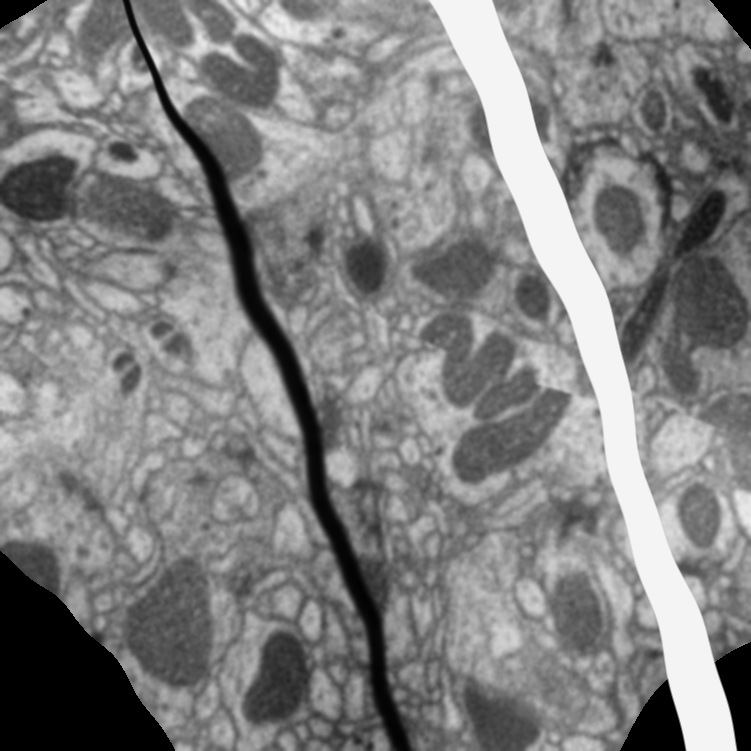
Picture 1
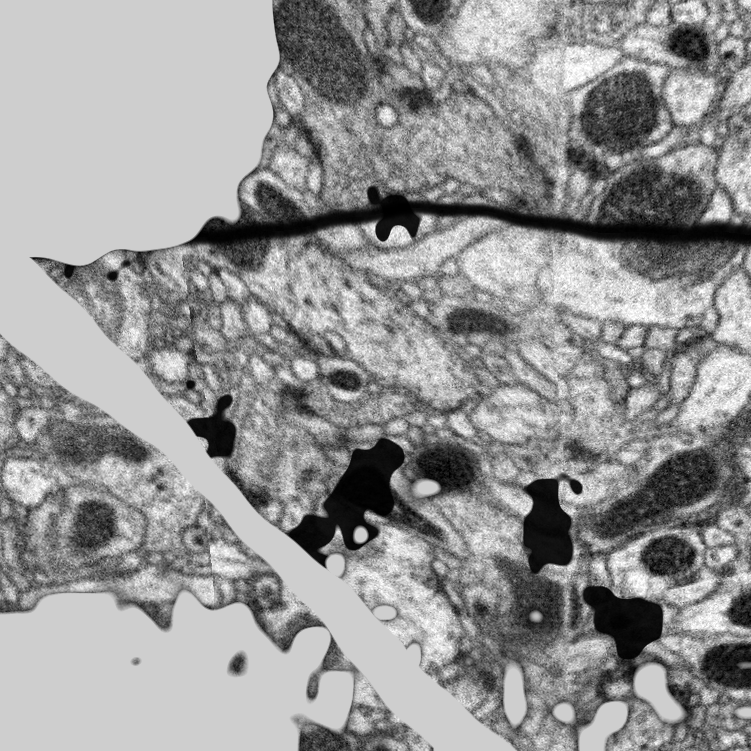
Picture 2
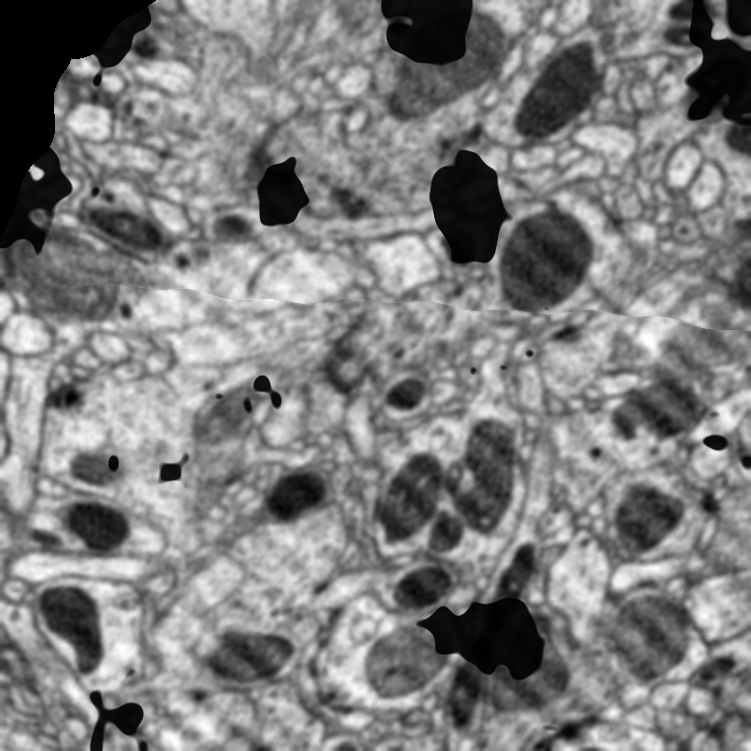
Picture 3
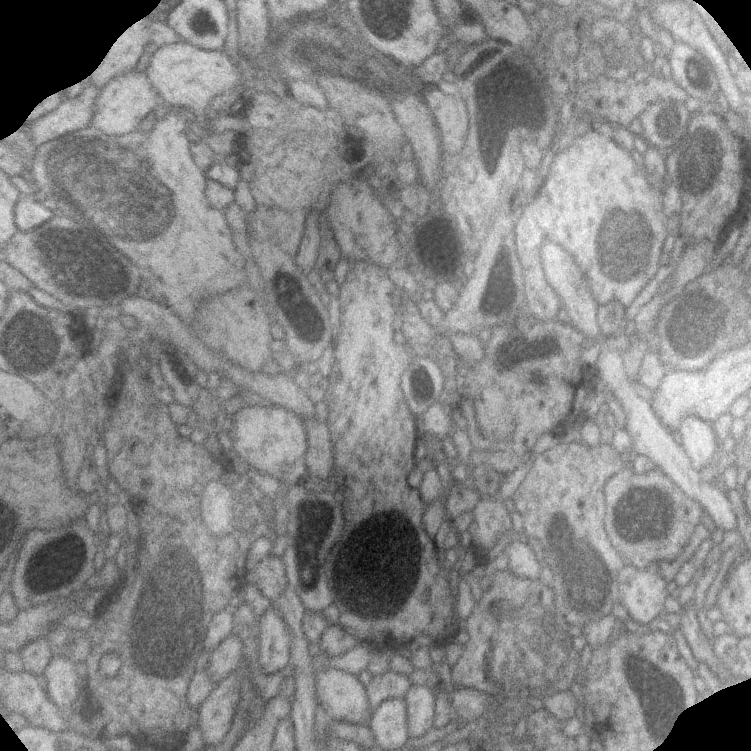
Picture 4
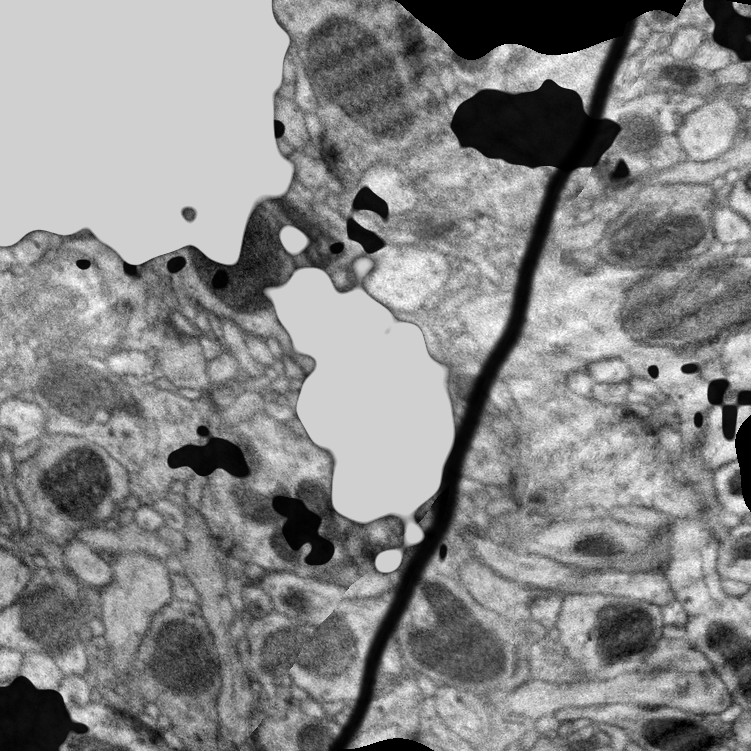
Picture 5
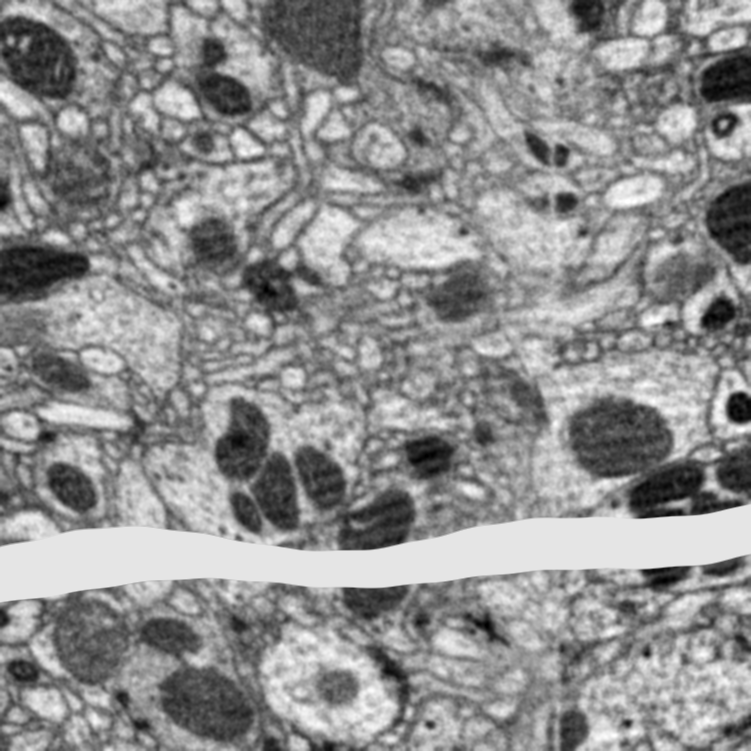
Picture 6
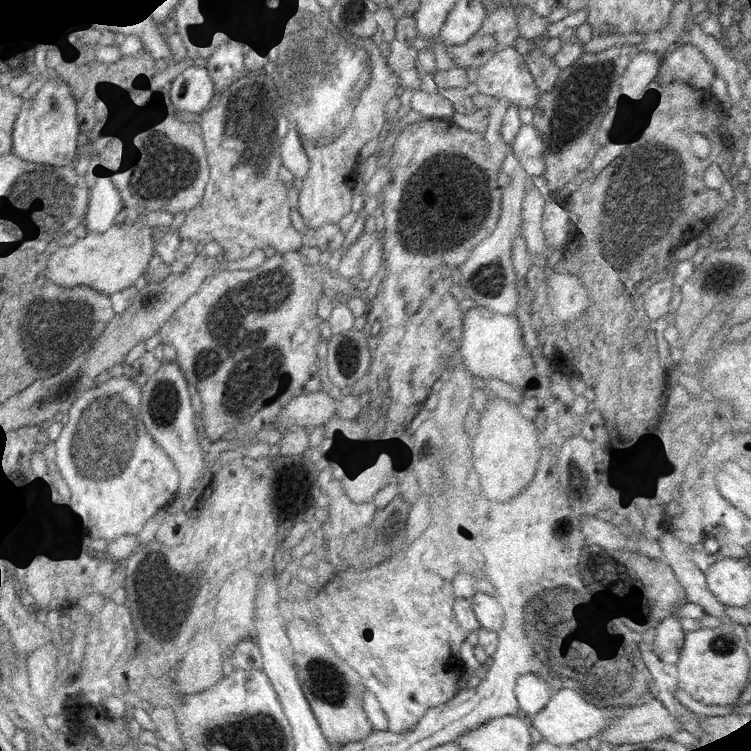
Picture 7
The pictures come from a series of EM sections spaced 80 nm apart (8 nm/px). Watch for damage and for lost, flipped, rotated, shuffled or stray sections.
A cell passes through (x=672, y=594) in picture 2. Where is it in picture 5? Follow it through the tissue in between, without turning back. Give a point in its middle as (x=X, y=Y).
(x=670, y=655)

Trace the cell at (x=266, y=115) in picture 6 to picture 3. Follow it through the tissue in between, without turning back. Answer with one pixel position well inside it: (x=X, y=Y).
(x=496, y=161)

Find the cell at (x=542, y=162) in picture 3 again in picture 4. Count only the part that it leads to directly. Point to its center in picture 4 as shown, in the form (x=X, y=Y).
(x=274, y=638)

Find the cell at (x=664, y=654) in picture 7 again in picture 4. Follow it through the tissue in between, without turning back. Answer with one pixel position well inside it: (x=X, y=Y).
(x=29, y=212)

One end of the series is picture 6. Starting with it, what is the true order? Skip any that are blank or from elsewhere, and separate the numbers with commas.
6, 1, 3, 7, 5, 4, 2

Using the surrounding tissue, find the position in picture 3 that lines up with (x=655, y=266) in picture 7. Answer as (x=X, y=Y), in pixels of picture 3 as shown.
(x=383, y=72)

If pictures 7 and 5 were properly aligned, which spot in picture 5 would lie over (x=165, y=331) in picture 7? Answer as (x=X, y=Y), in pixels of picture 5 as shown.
(x=230, y=565)

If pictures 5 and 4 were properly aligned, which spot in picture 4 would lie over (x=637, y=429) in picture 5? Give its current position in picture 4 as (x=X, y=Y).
(x=236, y=135)

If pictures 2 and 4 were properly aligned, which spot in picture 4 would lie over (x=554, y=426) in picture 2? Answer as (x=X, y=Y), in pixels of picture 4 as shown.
(x=344, y=184)

